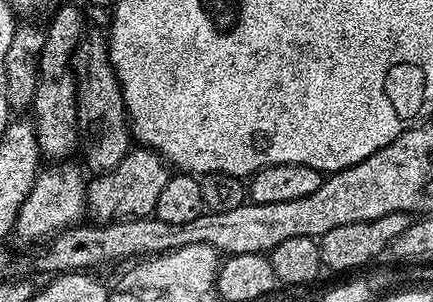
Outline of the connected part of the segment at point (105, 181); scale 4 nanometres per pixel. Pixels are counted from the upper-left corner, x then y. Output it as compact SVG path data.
M134 146L115 169L98 174L88 180L85 188L85 206L88 214L97 221L118 219L143 219L153 215L159 192L167 185L171 168L157 152L149 147Z

